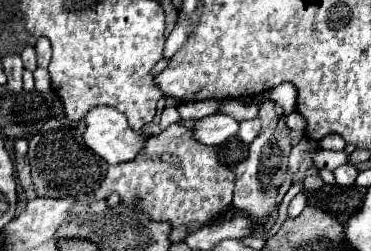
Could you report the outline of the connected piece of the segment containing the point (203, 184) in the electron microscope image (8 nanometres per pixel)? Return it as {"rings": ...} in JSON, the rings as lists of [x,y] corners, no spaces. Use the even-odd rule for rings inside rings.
{"rings":[[[170,124],[160,134],[146,140],[142,152],[130,160],[108,168],[108,174],[92,198],[108,198],[112,192],[120,196],[120,204],[138,206],[136,210],[148,220],[168,222],[172,230],[198,224],[200,228],[214,222],[224,208],[232,204],[234,170],[220,162],[216,146],[206,146],[192,136],[192,130],[184,124]],[[164,154],[176,156],[178,164],[162,160]]]}

